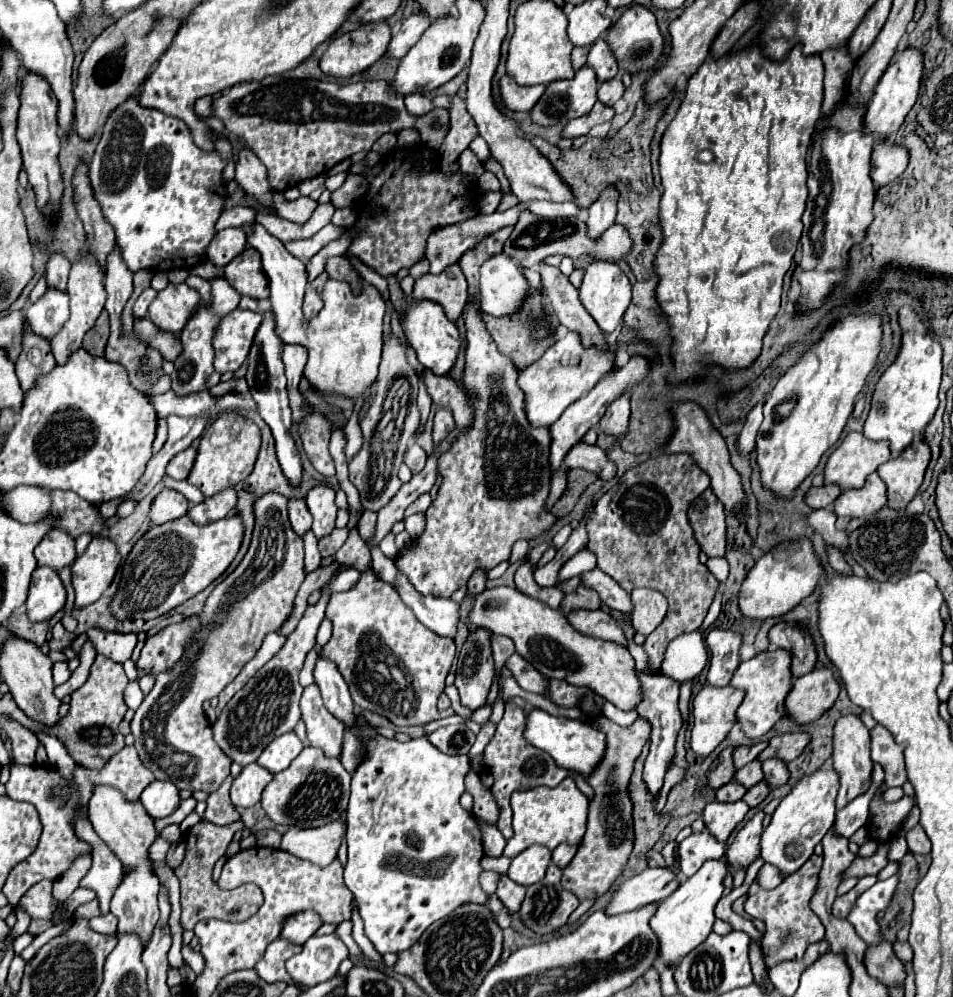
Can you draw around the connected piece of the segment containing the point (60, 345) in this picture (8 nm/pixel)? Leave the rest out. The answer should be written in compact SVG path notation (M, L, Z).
M90 253L86 257L80 257L72 265L66 291L70 295L70 319L66 321L64 329L50 341L52 355L54 355L58 365L64 365L68 361L68 357L82 347L84 335L94 327L98 315L104 309L104 297L106 297L106 293L104 293L104 269L100 269L100 265L96 263L96 259Z

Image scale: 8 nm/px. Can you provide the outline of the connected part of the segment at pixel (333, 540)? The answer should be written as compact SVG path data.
M334 529L328 537L324 537L324 539L318 541L320 555L322 557L332 557L344 545L346 537L348 537L348 529Z

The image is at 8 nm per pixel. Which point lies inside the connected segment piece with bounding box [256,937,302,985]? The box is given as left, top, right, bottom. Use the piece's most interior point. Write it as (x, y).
(271, 968)

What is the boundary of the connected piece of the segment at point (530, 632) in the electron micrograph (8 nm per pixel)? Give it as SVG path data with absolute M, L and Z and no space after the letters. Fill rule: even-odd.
M494 587L476 597L470 617L478 627L510 637L516 643L516 653L530 661L548 679L564 679L574 687L588 687L622 711L634 711L642 701L642 685L636 677L634 659L628 649L582 635L568 623L560 609L550 609L546 603L528 597L518 589Z

